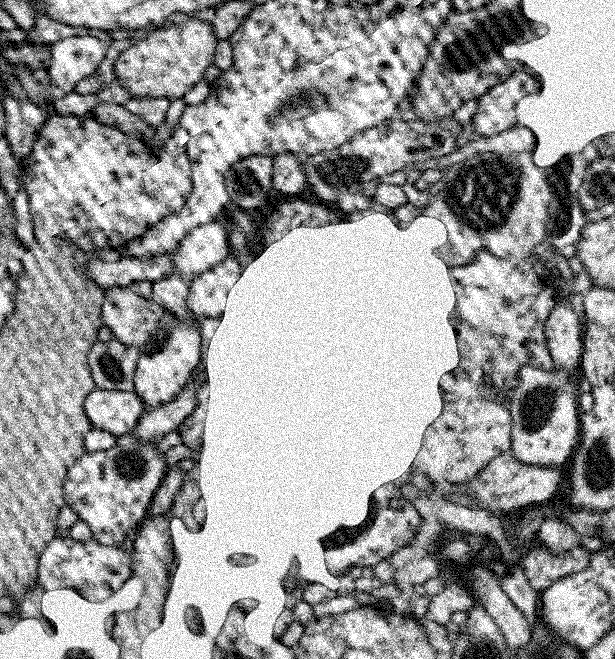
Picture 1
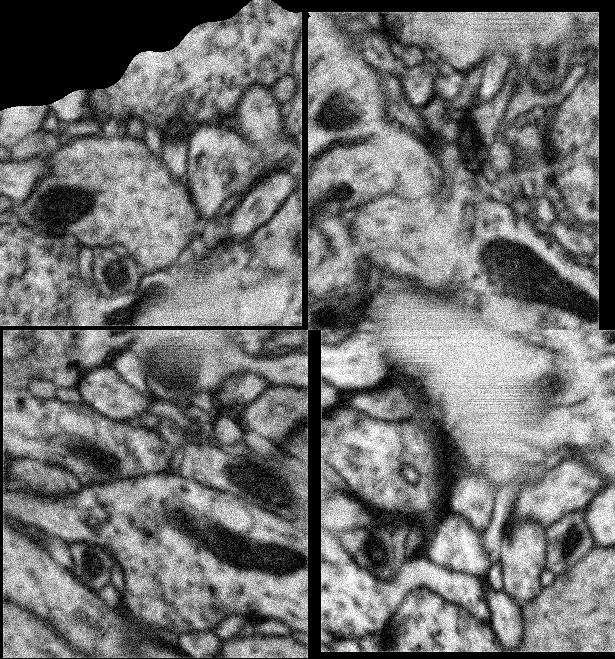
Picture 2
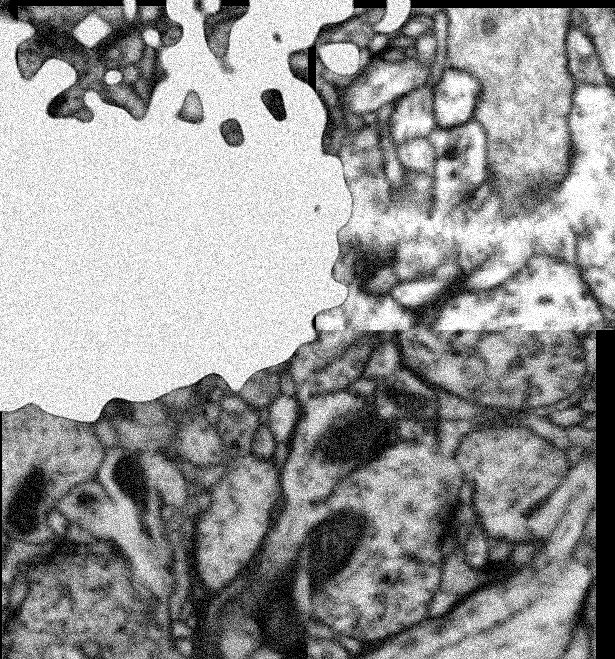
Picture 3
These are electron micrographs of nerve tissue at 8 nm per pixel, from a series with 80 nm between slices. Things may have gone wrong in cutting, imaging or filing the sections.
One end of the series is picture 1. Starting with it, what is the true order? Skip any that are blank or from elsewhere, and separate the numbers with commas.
1, 2, 3

